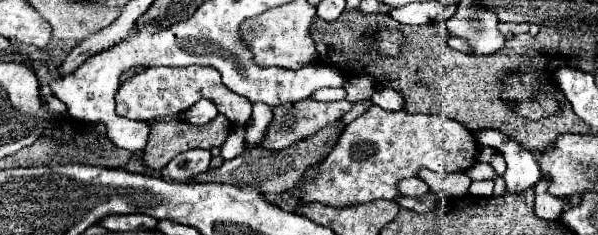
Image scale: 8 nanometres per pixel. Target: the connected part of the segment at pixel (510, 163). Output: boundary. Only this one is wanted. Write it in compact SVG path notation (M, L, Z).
M479 131L479 133L475 133L475 139L479 141L479 145L489 145L505 157L507 191L521 193L539 181L541 171L539 171L539 165L533 157L533 153L523 149L517 141L505 139L499 131Z

